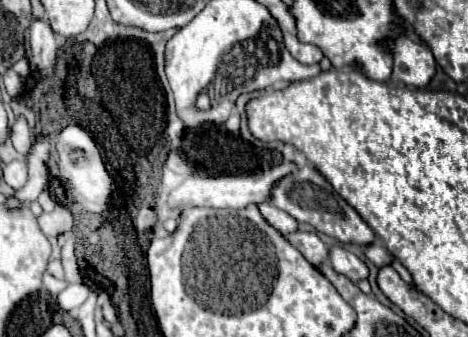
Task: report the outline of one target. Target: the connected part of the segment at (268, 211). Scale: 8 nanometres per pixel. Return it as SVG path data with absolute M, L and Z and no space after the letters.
M262 202L262 204L258 204L258 210L260 210L260 214L266 218L266 222L270 222L270 224L272 224L278 232L282 232L282 234L292 232L292 230L298 228L298 222L296 222L294 218L290 218L284 210L280 210L280 208L272 206L272 204Z

